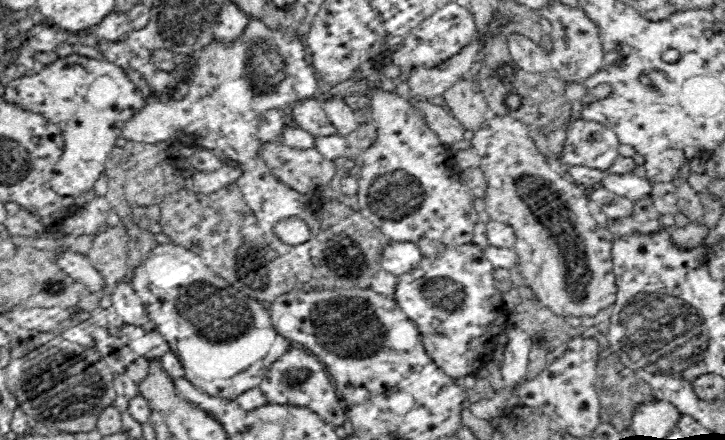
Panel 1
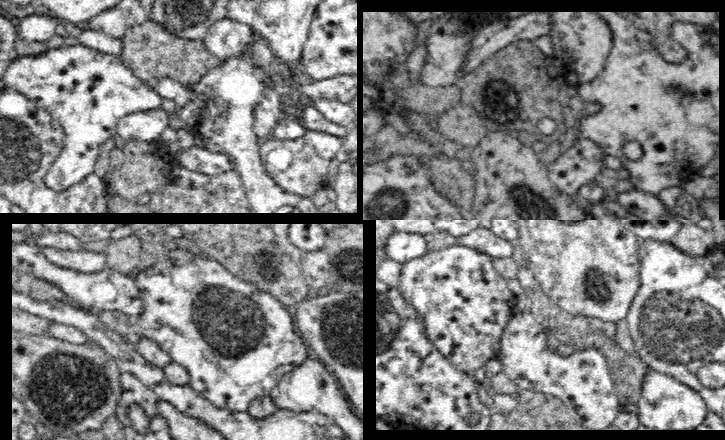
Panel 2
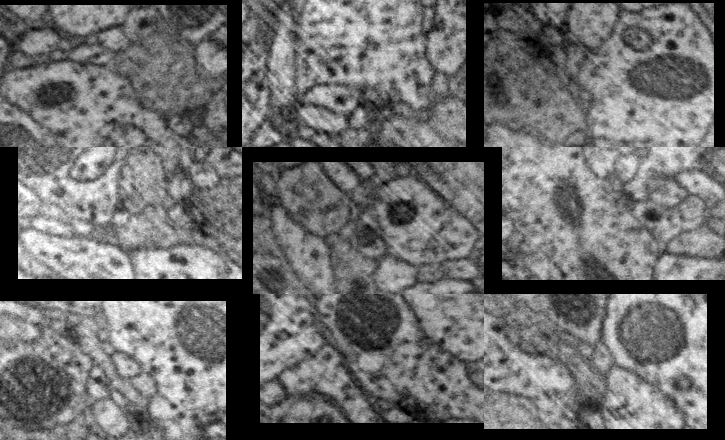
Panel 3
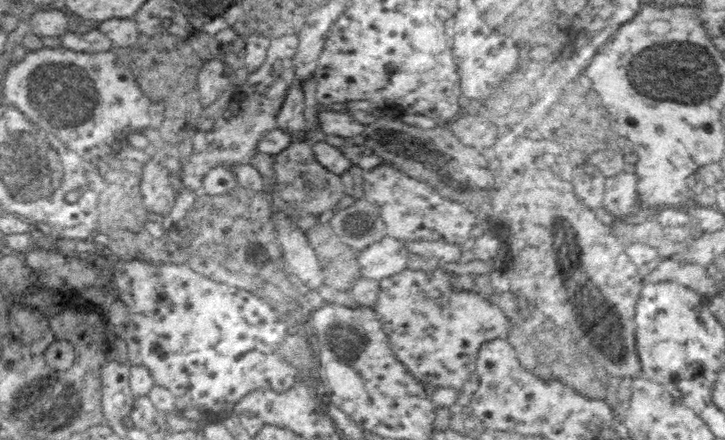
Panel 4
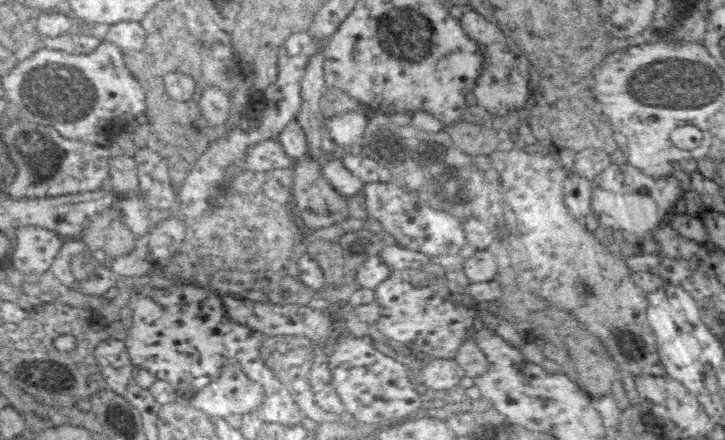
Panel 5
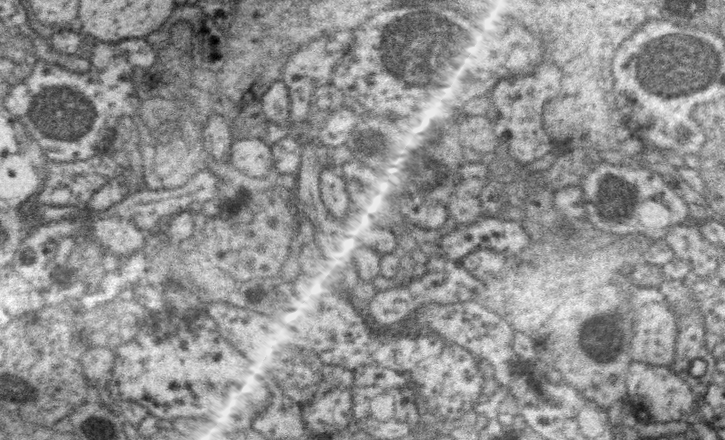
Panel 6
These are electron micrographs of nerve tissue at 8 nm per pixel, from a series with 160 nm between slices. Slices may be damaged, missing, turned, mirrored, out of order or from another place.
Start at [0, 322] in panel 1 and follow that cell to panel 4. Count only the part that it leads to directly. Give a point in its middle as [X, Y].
[51, 408]

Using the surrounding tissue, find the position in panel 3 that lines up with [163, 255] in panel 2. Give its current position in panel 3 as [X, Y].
[169, 239]

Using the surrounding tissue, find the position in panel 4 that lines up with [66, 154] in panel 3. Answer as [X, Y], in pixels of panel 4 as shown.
[48, 182]

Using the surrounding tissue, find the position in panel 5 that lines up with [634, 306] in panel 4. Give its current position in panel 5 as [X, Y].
[640, 307]

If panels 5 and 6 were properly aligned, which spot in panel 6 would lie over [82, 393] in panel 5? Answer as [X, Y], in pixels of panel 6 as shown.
[64, 417]

